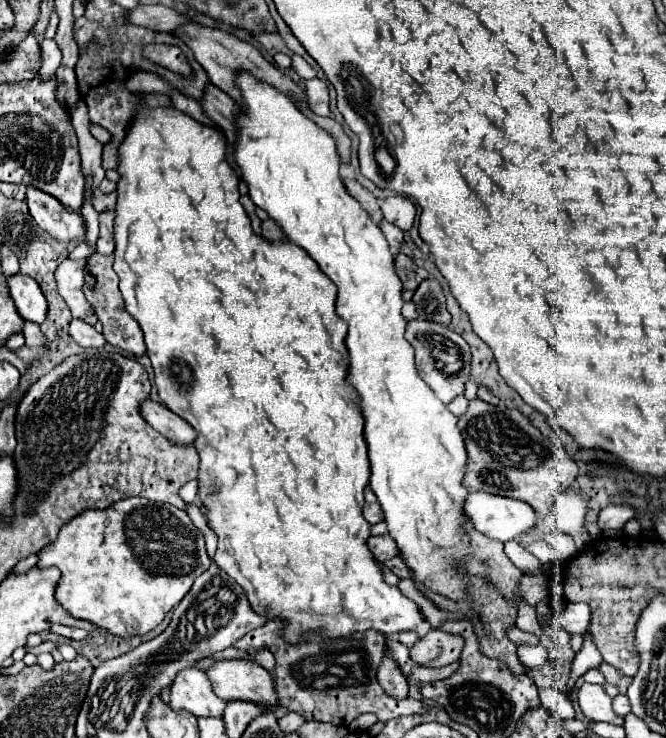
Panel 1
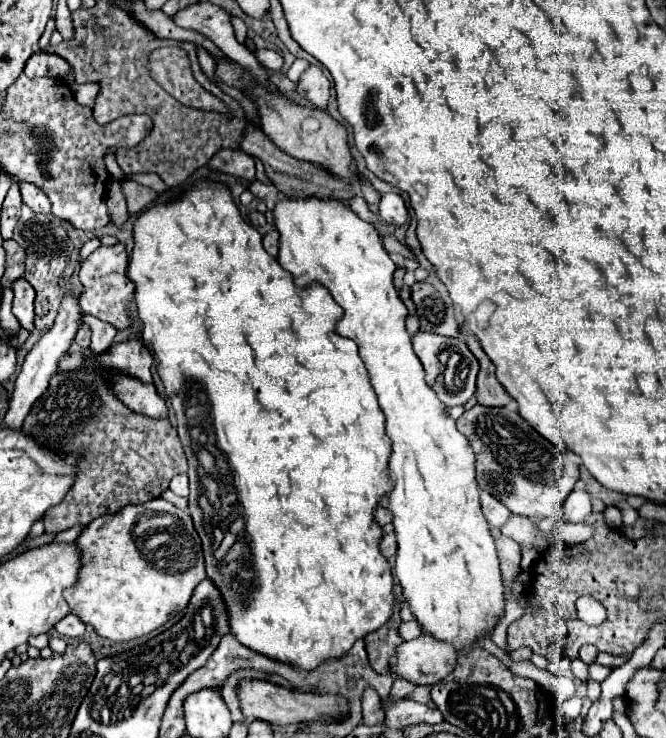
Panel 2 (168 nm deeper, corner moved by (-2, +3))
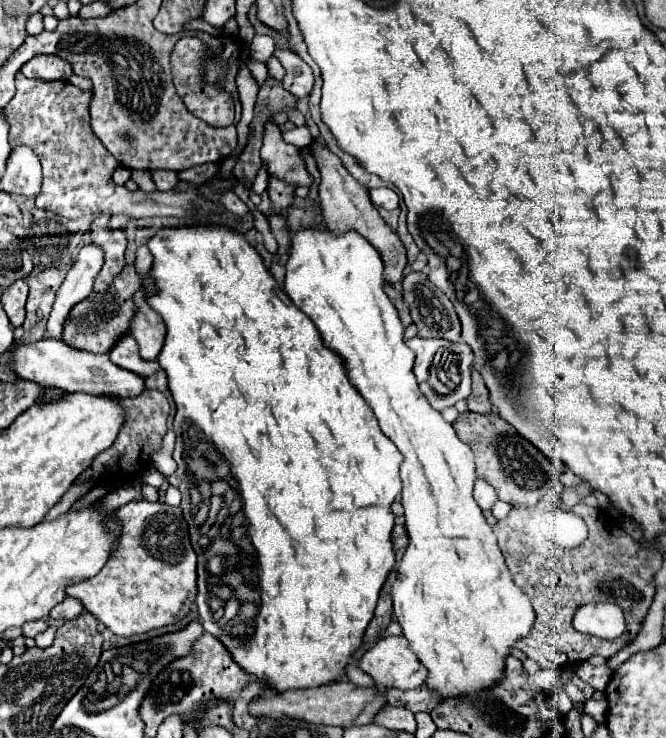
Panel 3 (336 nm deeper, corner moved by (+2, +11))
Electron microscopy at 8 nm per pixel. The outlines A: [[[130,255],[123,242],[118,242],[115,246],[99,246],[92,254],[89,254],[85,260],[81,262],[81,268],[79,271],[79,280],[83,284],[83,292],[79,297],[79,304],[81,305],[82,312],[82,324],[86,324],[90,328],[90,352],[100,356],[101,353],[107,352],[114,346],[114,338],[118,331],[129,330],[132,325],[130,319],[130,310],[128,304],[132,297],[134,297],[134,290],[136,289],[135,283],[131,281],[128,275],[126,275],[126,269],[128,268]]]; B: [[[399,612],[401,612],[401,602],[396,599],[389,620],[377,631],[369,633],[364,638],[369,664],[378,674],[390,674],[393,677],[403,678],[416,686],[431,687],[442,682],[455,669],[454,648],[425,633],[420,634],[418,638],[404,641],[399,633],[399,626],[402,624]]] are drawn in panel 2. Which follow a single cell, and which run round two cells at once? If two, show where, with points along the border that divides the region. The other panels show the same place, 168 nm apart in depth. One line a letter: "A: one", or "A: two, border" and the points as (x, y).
A: two, border (84, 314), (90, 313), (102, 321), (107, 321), (118, 330)
B: two, border (404, 641), (394, 650), (392, 662), (389, 666), (390, 673)

